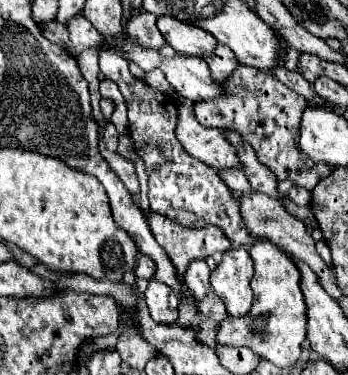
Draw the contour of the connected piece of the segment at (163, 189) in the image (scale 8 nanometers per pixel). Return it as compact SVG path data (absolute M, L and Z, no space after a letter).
M105 49L99 53L99 67L107 79L113 79L129 109L129 137L133 141L135 153L143 159L147 175L149 175L149 203L151 211L159 213L183 227L205 227L215 225L219 227L225 237L233 245L253 245L257 237L253 237L241 219L239 211L239 197L223 183L219 173L205 165L203 161L191 157L175 137L175 123L177 123L177 105L175 99L155 91L145 81L135 79L129 73L127 61L115 53L113 49Z

